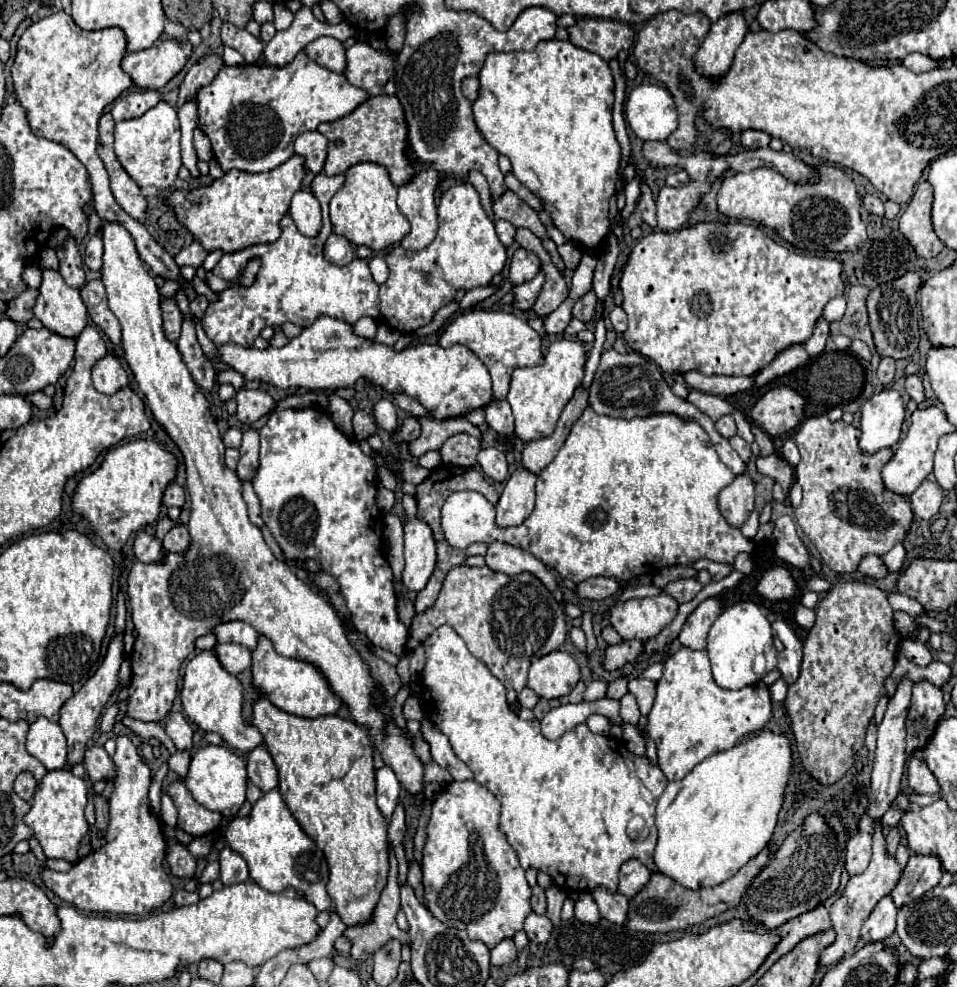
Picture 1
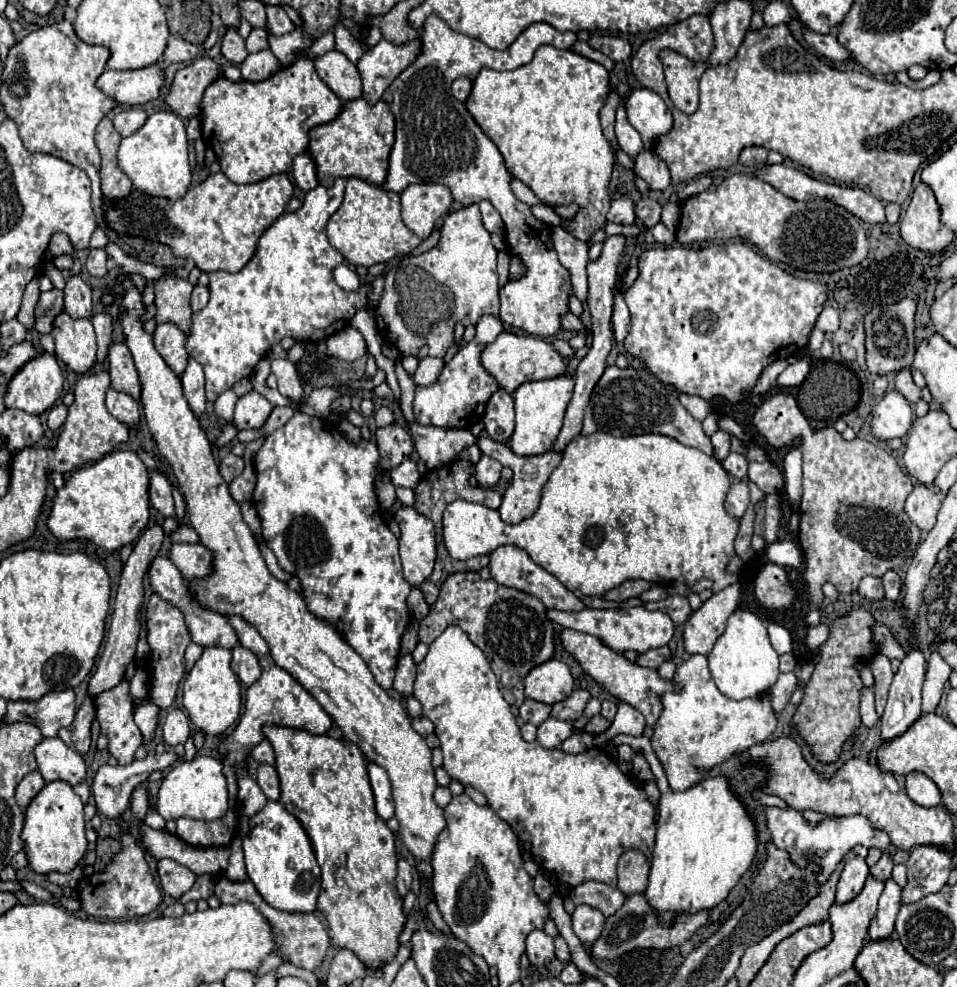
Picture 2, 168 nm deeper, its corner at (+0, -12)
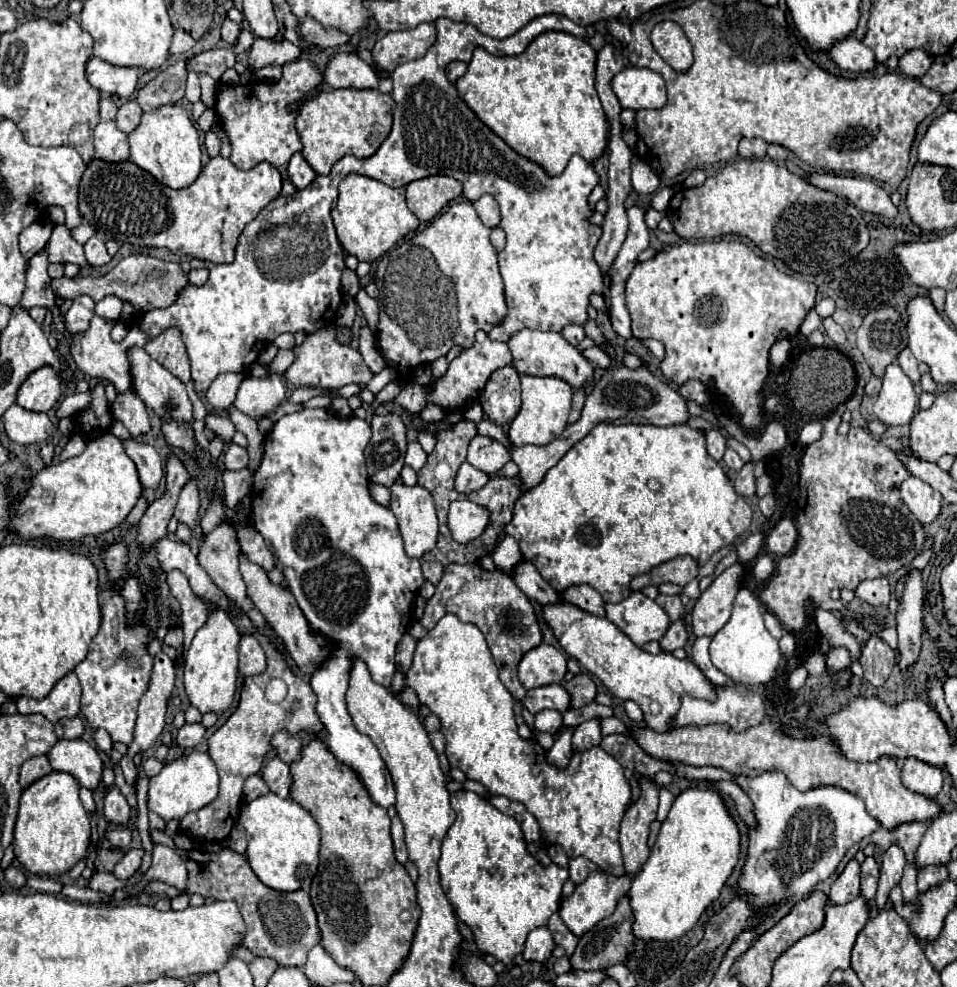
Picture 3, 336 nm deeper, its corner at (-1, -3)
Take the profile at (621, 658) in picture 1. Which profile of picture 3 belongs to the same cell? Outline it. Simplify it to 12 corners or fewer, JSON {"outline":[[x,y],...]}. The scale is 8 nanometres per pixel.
{"outline":[[683,621],[671,623],[659,641],[667,653],[687,643]]}

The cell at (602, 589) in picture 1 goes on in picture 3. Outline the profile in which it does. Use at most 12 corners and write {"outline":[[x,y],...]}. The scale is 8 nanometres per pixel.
{"outline":[[677,557],[631,579],[631,589],[675,583],[687,585],[697,563]]}

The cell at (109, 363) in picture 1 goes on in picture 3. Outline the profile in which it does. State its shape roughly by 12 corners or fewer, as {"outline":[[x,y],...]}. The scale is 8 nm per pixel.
{"outline":[[133,391],[111,409],[133,437],[149,431],[149,415]]}

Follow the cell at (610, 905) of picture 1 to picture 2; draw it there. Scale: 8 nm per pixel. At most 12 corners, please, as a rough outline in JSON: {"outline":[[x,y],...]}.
{"outline":[[596,880],[572,888],[574,904],[612,916],[626,900],[618,888]]}

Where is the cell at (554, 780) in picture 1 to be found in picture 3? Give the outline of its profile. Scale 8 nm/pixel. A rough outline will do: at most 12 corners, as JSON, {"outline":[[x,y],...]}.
{"outline":[[447,613],[405,675],[445,755],[549,845],[625,875],[631,787],[517,733],[483,633]]}

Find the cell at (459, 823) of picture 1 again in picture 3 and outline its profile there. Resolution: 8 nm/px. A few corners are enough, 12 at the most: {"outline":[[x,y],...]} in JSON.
{"outline":[[465,789],[441,887],[479,951],[511,971],[569,873]]}

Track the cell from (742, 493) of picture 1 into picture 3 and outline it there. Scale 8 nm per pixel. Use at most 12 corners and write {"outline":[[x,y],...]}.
{"outline":[[753,465],[737,473],[733,487],[741,497],[755,495]]}

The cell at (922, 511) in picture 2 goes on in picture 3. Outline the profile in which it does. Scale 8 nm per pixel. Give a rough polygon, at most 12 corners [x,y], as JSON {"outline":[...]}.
{"outline":[[917,477],[901,499],[923,525],[941,513],[941,493]]}

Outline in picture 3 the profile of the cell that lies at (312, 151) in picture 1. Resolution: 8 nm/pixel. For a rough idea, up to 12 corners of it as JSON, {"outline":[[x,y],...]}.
{"outline":[[301,153],[291,157],[287,171],[297,189],[317,177]]}

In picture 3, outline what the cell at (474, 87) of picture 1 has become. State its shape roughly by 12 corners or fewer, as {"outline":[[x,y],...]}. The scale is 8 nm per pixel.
{"outline":[[453,61],[447,67],[447,79],[455,83],[465,75],[467,65]]}

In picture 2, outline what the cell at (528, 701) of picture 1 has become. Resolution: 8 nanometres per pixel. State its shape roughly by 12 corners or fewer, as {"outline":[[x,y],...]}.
{"outline":[[526,700],[520,718],[540,726],[552,712],[550,704]]}

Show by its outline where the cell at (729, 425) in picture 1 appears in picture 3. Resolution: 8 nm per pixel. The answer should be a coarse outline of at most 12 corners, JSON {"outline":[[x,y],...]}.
{"outline":[[709,431],[707,451],[721,461],[725,453],[725,437],[719,431]]}

